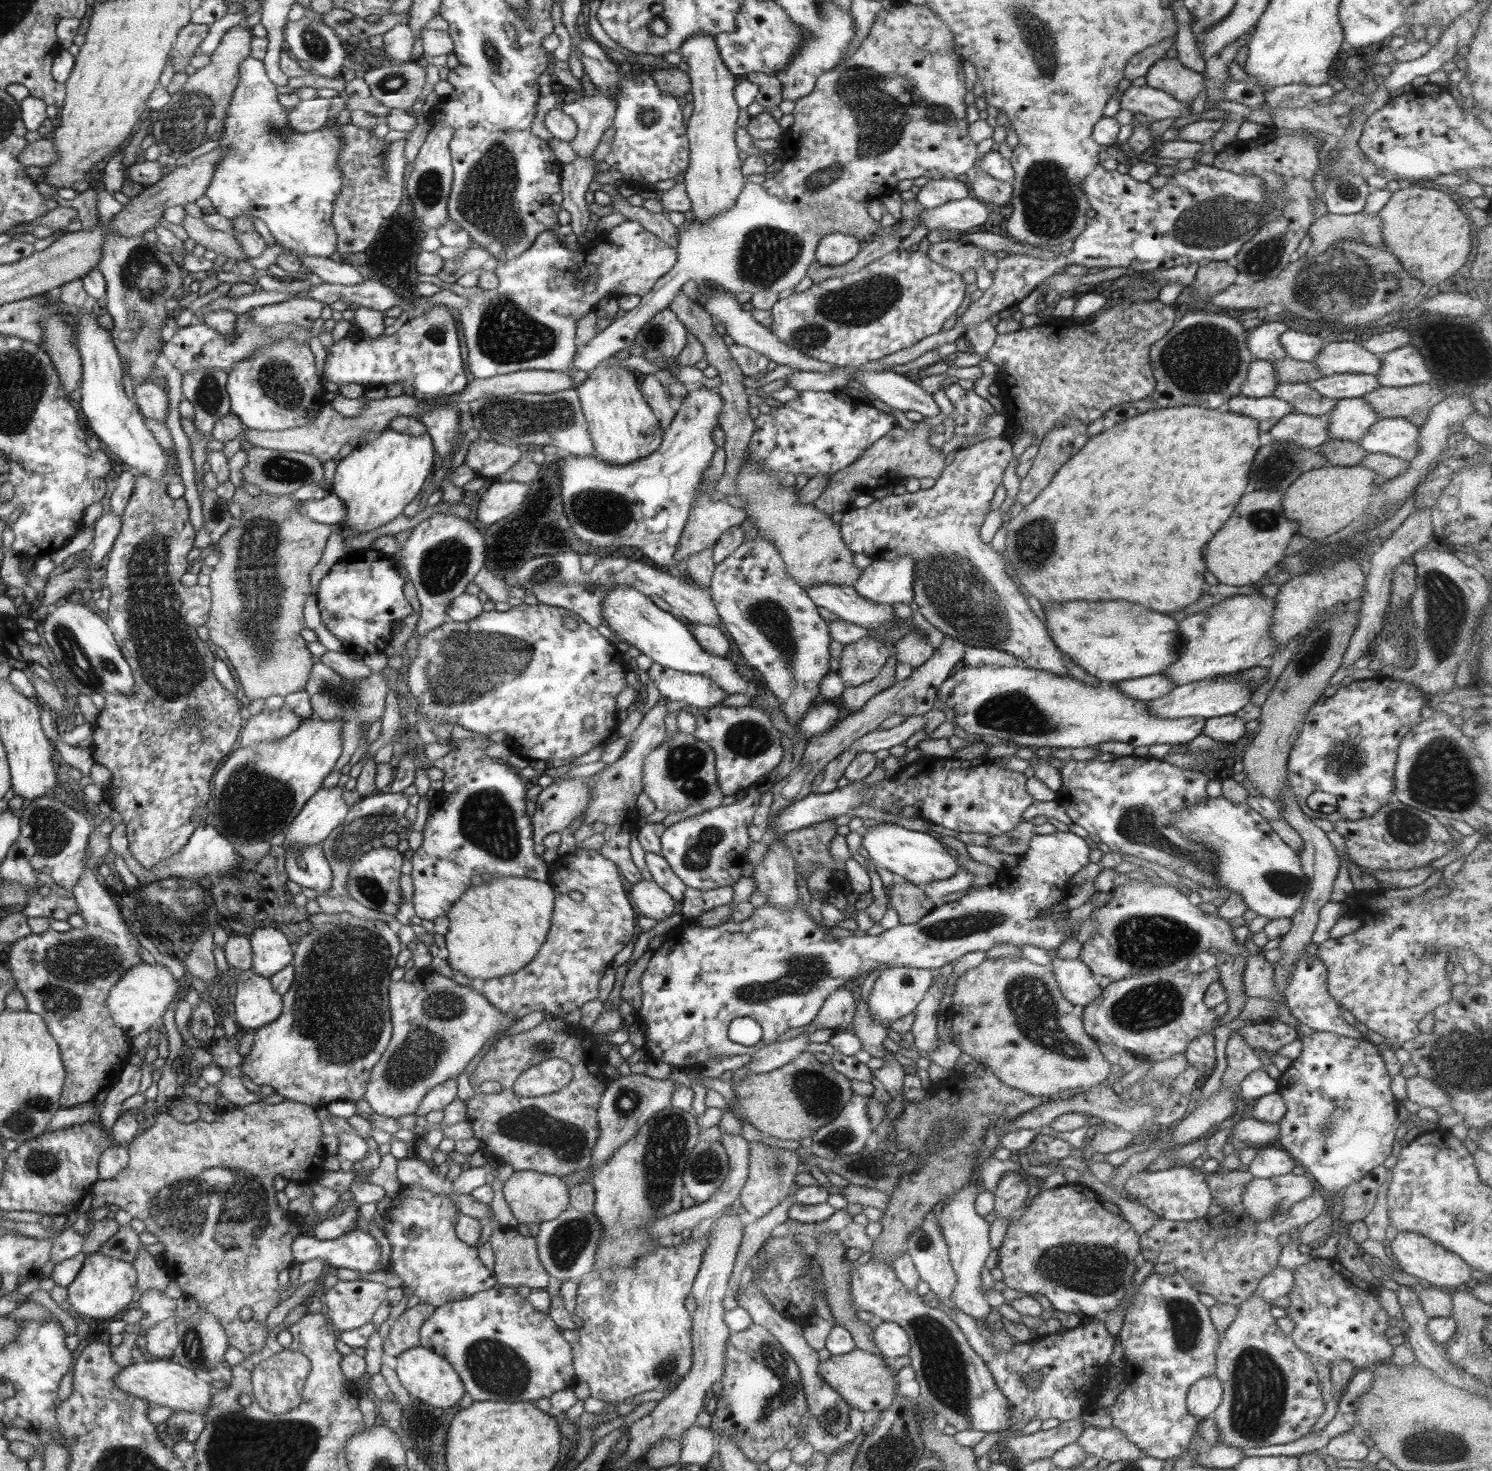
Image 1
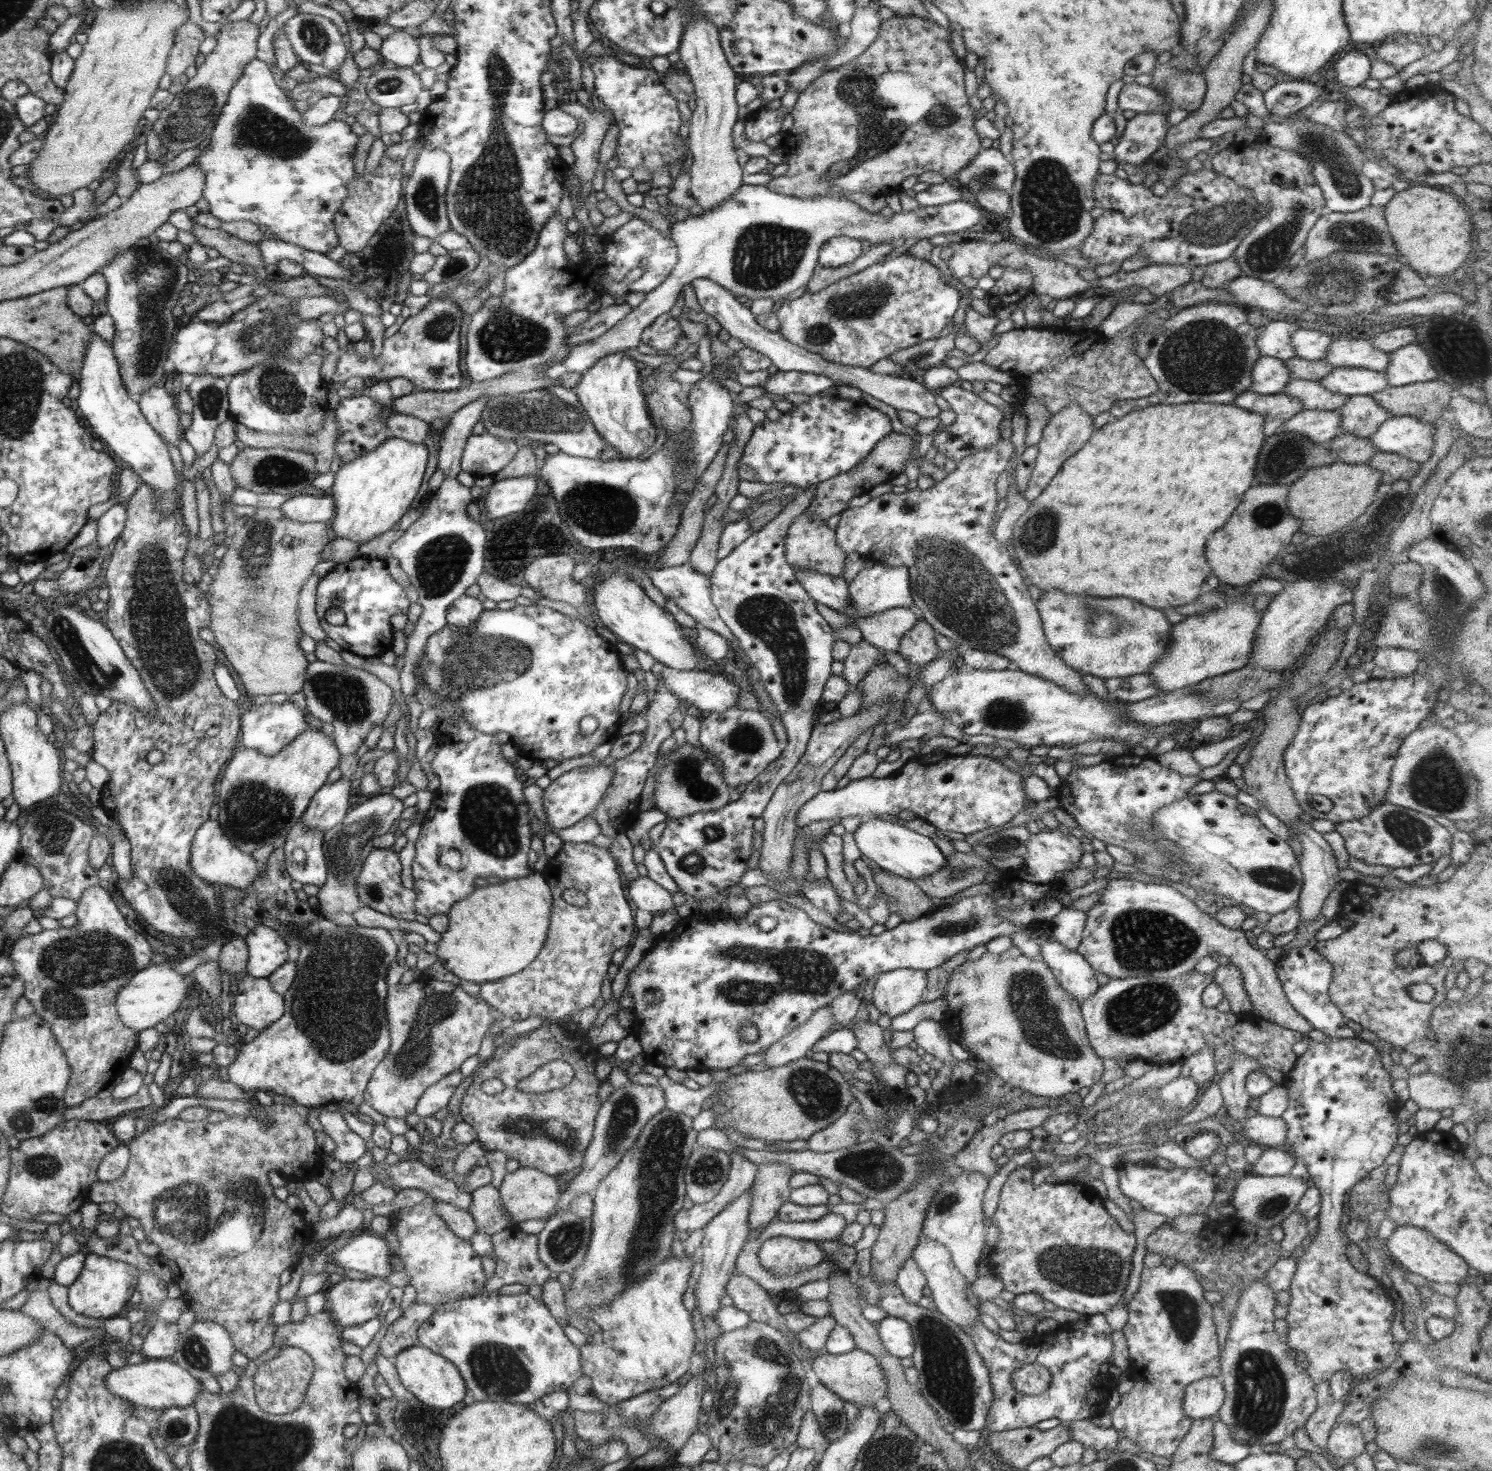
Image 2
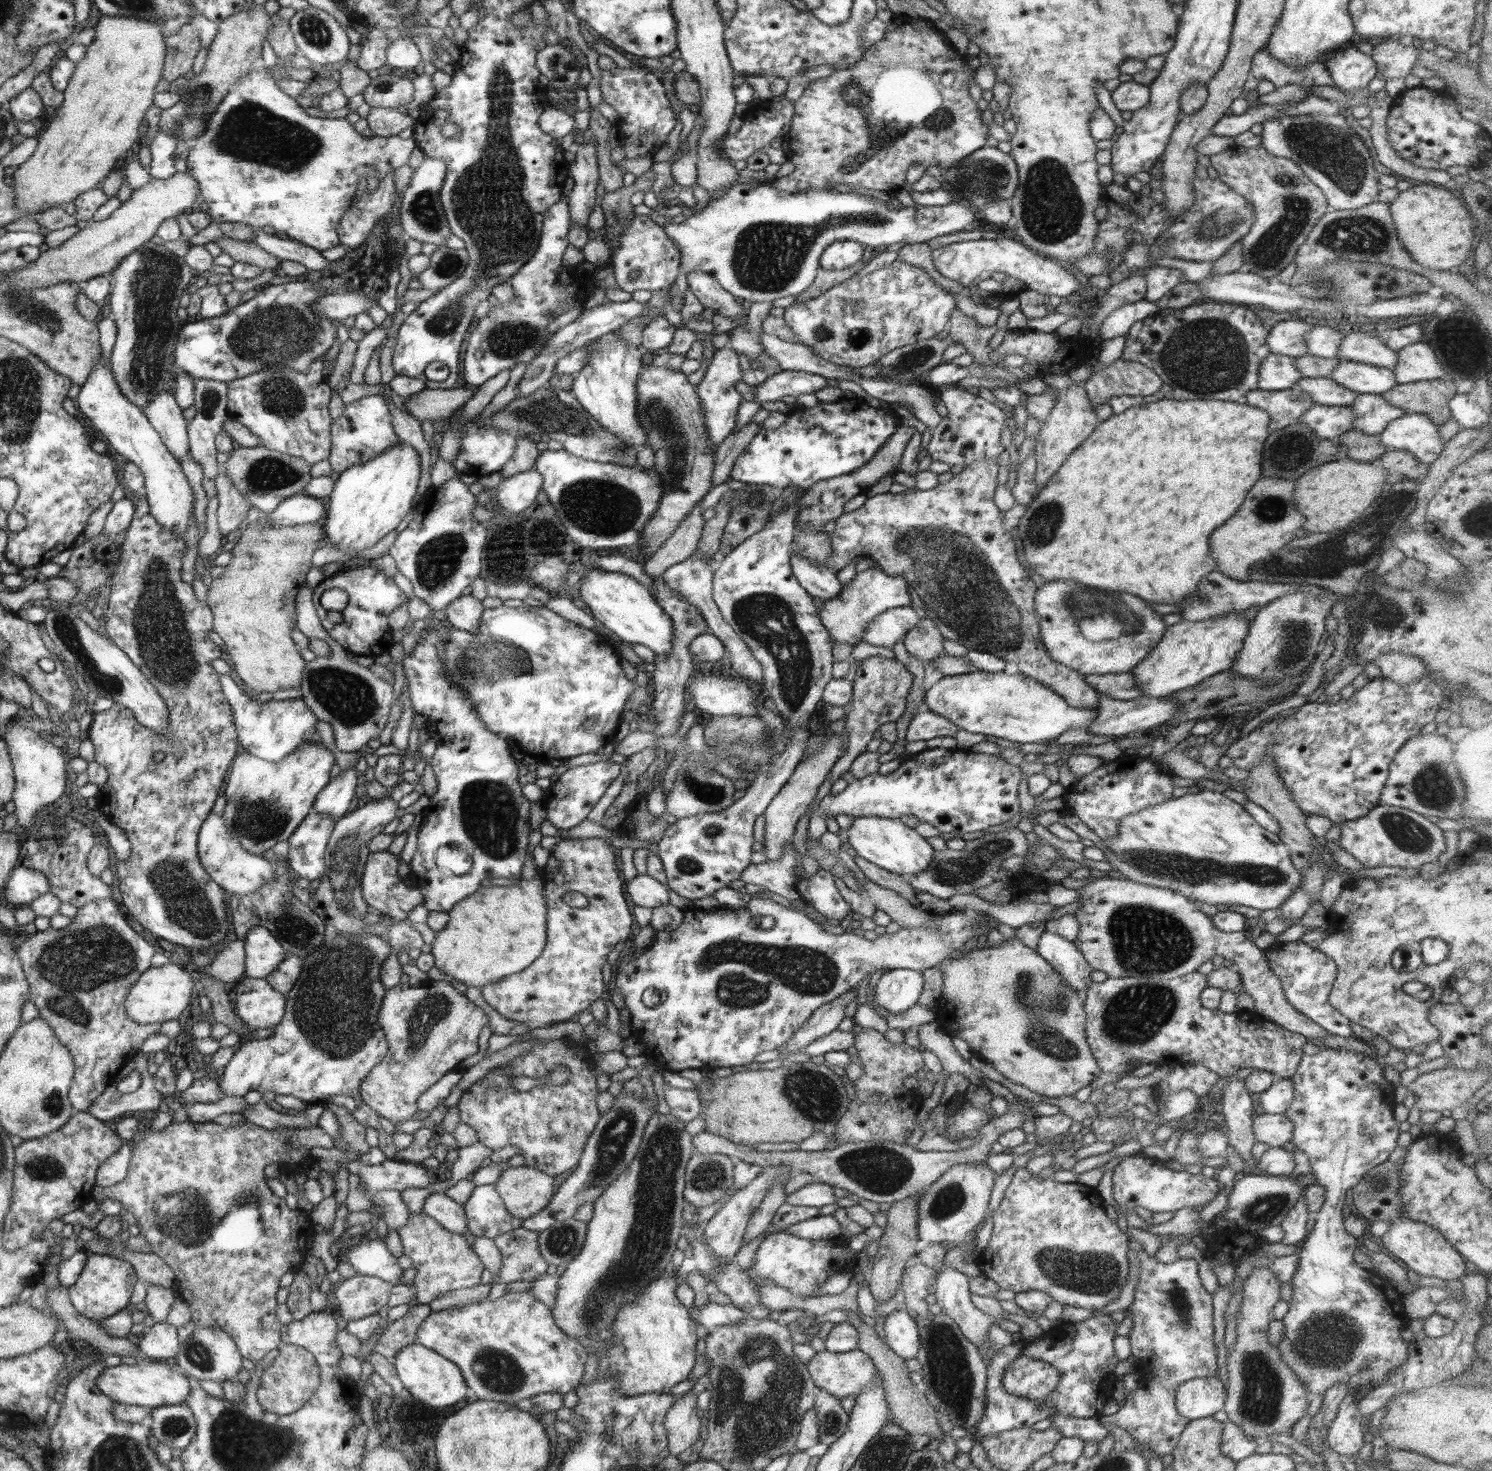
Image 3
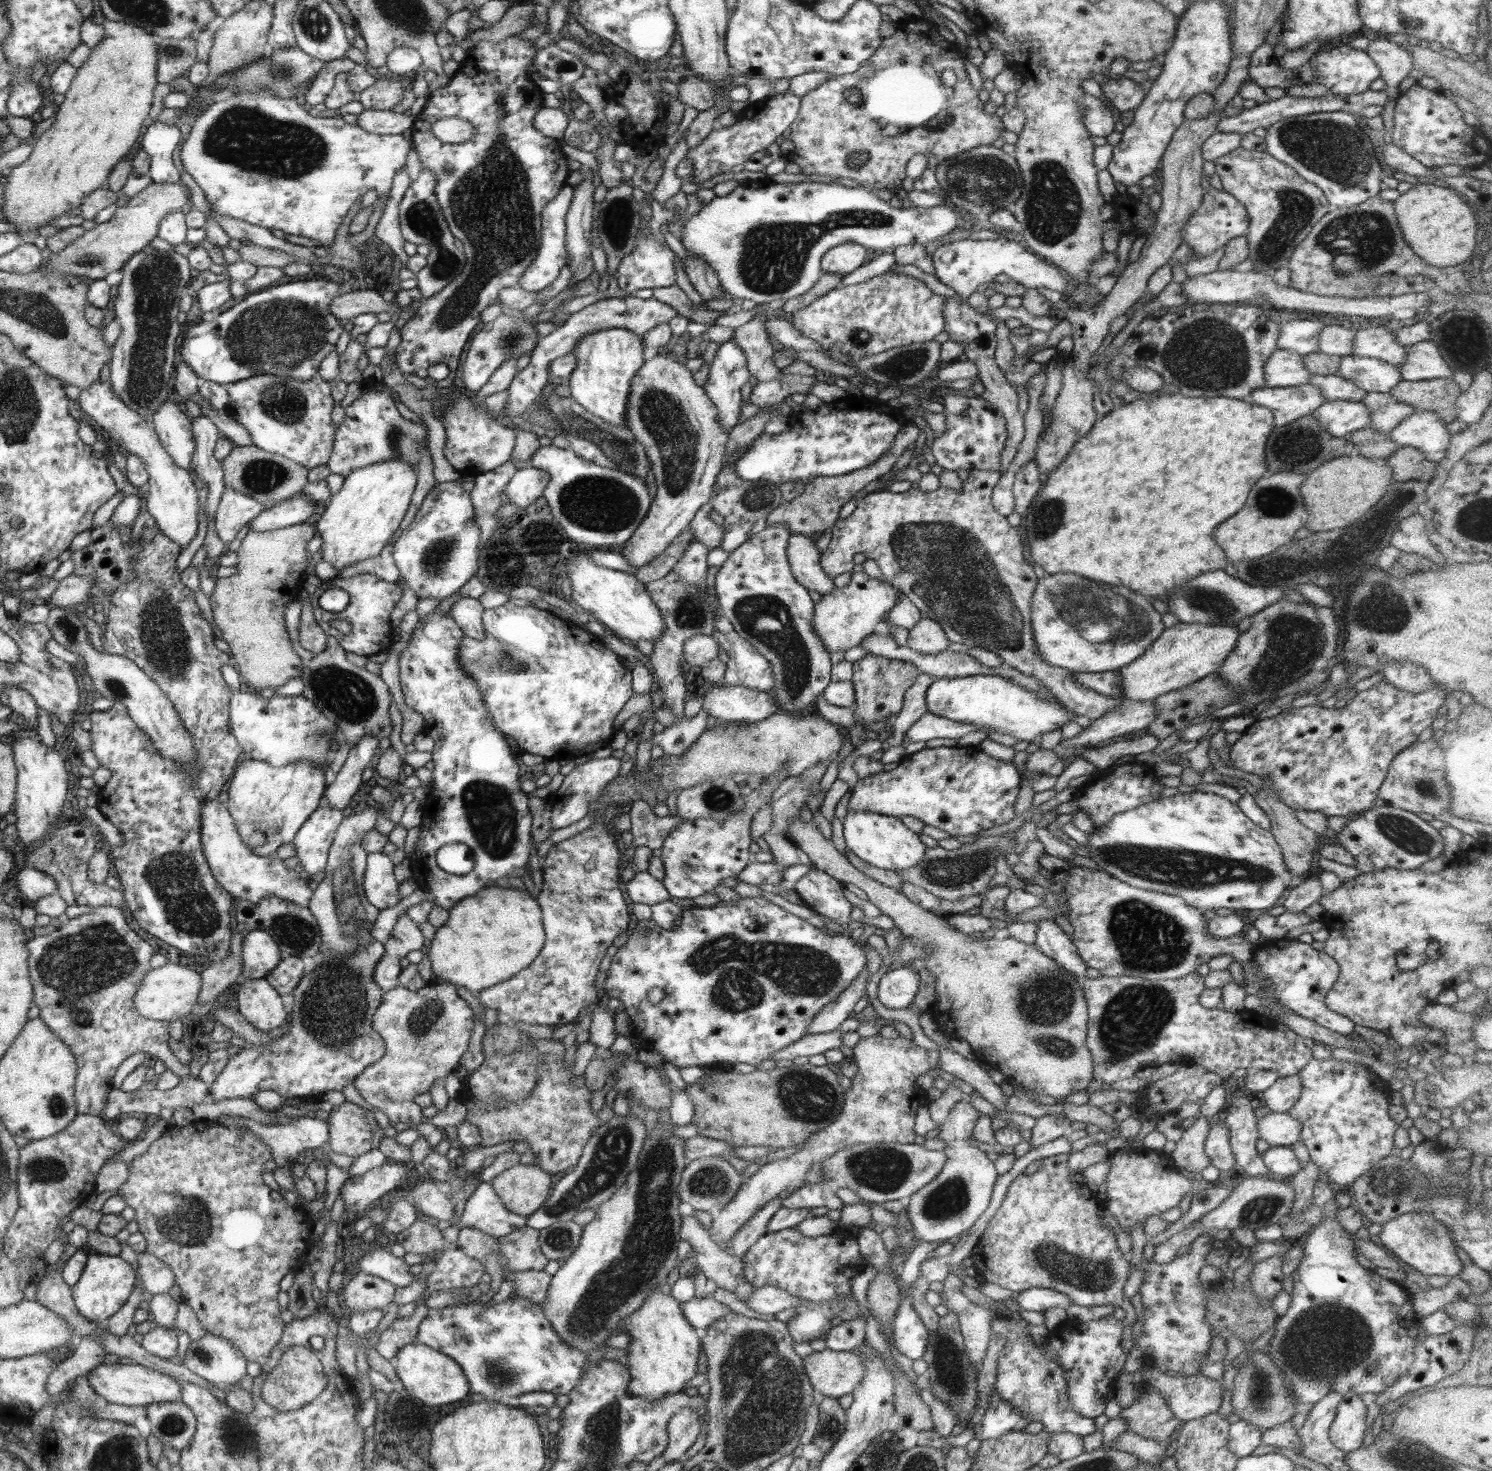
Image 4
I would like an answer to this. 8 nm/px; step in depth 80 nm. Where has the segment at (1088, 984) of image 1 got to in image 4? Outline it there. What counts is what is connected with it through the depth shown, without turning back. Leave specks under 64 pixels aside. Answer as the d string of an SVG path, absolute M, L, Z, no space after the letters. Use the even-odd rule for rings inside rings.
M1036 920L1036 948L1052 957L1076 978L1086 972L1087 964L1078 955L1076 946L1055 920Z

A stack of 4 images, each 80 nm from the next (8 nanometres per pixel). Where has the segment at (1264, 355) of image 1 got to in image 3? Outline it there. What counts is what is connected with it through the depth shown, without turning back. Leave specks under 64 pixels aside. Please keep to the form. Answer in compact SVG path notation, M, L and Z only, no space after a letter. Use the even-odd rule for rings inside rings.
M1302 318L1278 322L1266 337L1266 344L1272 354L1299 358L1306 355L1304 335L1312 331L1313 325L1306 324Z

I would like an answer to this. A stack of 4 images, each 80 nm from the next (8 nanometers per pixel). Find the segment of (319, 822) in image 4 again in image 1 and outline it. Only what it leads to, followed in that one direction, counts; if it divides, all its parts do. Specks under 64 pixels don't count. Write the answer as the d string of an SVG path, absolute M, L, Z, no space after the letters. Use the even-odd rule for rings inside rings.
M320 846L285 852L285 870L290 881L319 893L332 887L332 869Z

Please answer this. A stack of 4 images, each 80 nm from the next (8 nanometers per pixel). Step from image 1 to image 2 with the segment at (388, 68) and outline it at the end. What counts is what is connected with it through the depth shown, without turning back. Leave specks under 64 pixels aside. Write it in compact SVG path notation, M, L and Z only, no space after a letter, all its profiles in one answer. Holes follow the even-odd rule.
M403 66L380 69L365 78L364 83L370 100L382 109L412 104L422 91L416 70Z

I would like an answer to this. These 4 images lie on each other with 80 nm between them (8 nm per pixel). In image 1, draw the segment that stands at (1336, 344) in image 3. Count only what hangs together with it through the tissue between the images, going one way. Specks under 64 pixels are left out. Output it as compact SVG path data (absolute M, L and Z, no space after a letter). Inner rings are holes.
M1291 329L1280 335L1280 344L1282 344L1286 357L1303 362L1314 362L1325 346L1320 336Z

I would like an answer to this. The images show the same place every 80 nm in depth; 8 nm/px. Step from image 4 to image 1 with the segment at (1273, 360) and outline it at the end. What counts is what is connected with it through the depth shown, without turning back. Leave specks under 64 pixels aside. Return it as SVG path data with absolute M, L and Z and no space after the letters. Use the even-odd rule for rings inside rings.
M1258 359L1250 362L1246 381L1240 387L1240 396L1246 396L1246 398L1271 396L1276 391L1276 387L1279 386L1279 382L1274 376L1275 367L1272 364L1273 362Z

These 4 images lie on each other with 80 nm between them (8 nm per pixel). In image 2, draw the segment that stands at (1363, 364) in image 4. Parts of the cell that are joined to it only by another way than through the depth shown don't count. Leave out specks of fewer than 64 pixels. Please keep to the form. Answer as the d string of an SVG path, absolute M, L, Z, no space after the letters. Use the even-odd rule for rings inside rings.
M1333 368L1320 386L1348 397L1370 396L1389 388L1387 374L1366 368Z

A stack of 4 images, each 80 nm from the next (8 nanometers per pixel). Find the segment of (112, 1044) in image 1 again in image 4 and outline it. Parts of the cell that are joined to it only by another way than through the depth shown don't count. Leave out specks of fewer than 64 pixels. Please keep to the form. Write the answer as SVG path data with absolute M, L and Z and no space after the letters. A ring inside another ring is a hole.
M93 907L86 914L66 919L54 932L32 936L28 942L28 950L32 950L31 981L36 982L36 1006L41 1010L39 1017L59 1039L67 1043L75 1055L78 1072L74 1091L79 1114L103 1114L118 1066L136 1052L144 1052L149 1061L159 1058L180 1079L188 1078L188 1065L182 1064L168 1047L170 1022L146 1018L136 1010L135 996L144 977L151 972L150 958L156 952L128 926L120 907Z

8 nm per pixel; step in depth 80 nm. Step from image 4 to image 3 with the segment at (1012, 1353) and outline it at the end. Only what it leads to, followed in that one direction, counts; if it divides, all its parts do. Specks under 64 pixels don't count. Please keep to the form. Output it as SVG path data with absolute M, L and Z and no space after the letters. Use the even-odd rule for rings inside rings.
M1018 1354L1016 1360L1012 1360L1008 1366L1004 1369L1004 1375L1002 1375L1001 1385L1008 1394L1014 1396L1021 1396L1022 1398L1029 1398L1035 1402L1036 1406L1042 1406L1045 1404L1050 1406L1051 1400L1049 1396L1058 1388L1060 1384L1059 1370L1048 1362L1042 1362L1042 1360L1036 1360L1026 1356L1026 1354ZM1060 1414L1052 1416L1052 1426L1062 1436L1078 1437L1084 1442L1089 1440L1100 1442L1110 1432L1101 1425L1099 1418L1064 1418Z

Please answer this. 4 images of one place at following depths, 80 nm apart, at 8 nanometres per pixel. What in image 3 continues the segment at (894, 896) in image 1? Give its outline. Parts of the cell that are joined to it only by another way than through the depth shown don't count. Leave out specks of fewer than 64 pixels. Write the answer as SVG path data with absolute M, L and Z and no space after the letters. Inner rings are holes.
M860 856L855 857L854 862L864 873L866 879L882 886L882 888L895 890L900 896L906 897L914 906L919 907L919 902L914 896L914 888L907 882L905 876L883 870Z

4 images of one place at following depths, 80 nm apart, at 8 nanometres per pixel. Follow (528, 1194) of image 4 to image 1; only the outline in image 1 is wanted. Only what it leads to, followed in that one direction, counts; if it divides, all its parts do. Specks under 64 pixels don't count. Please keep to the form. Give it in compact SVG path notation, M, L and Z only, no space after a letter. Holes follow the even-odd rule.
M535 1170L515 1171L504 1183L502 1192L519 1223L543 1223L554 1220L569 1208L568 1202L571 1202L571 1198L568 1198L568 1186L560 1177Z

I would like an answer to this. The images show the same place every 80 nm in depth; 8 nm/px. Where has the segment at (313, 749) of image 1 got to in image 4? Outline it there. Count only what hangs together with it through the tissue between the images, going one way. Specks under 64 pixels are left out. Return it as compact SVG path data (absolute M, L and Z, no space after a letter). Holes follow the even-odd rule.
M246 757L226 790L229 797L226 806L243 842L256 854L274 856L280 846L295 841L308 818L322 806L329 780L326 768L312 766L308 761L276 768L271 763Z

